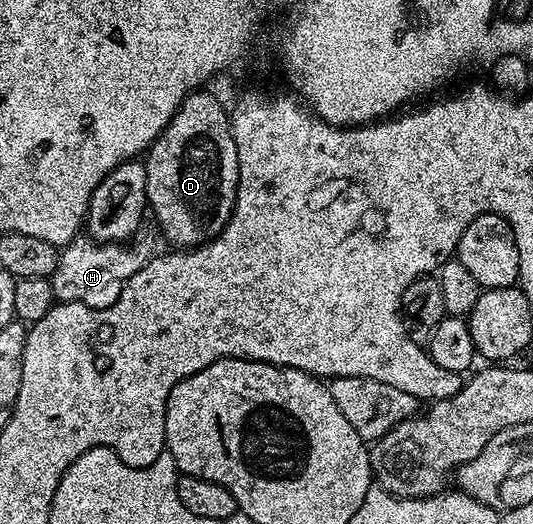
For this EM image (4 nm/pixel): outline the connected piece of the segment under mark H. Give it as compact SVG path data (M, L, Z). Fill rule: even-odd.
M86 235L75 237L59 252L56 271L48 278L55 302L67 305L75 301L90 309L103 309L116 303L126 281L150 262L152 250L149 243L138 240L129 243L99 243Z

